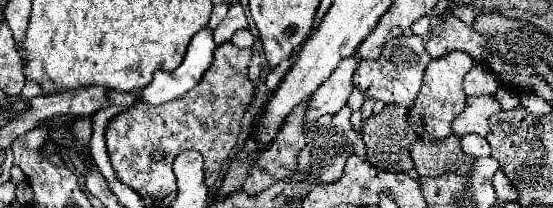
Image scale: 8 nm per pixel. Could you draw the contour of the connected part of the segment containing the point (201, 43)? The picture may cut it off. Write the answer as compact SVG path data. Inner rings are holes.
M209 27L195 33L187 47L183 63L169 73L157 71L153 81L141 91L141 99L149 105L161 105L185 95L201 81L201 75L209 69L215 49L217 49L217 43Z

